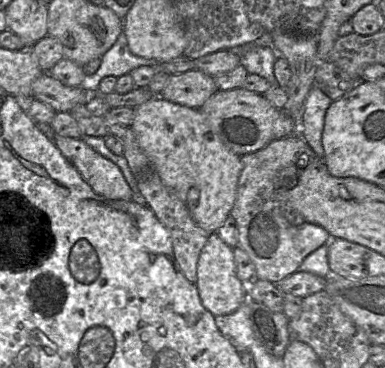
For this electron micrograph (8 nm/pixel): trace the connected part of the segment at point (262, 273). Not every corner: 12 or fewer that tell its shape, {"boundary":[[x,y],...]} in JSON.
{"boundary":[[292,134],[241,156],[230,215],[255,279],[279,283],[329,239],[278,192],[315,155]]}

